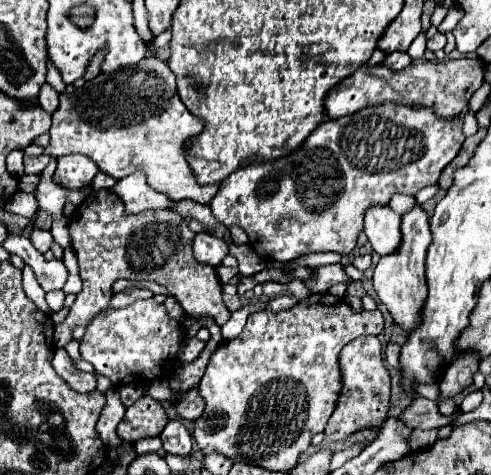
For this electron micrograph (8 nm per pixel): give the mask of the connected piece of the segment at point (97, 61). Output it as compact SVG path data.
M99 50L99 52L89 60L89 66L87 66L85 74L83 74L83 80L93 80L93 78L101 72L101 64L103 64L103 60L105 60L105 54L107 54L105 50Z

